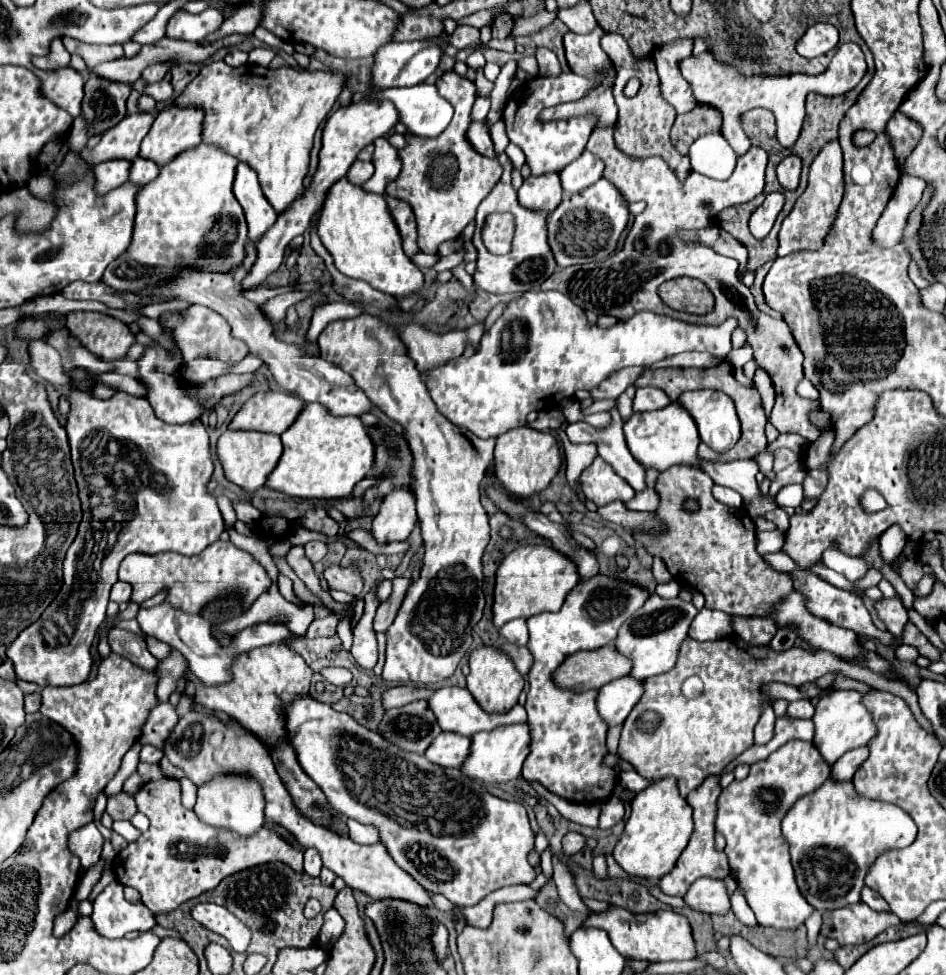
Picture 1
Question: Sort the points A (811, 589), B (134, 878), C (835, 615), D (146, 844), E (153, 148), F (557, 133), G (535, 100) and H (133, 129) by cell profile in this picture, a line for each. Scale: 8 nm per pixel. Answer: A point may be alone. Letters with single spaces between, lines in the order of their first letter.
A C
B D
E
F G
H

